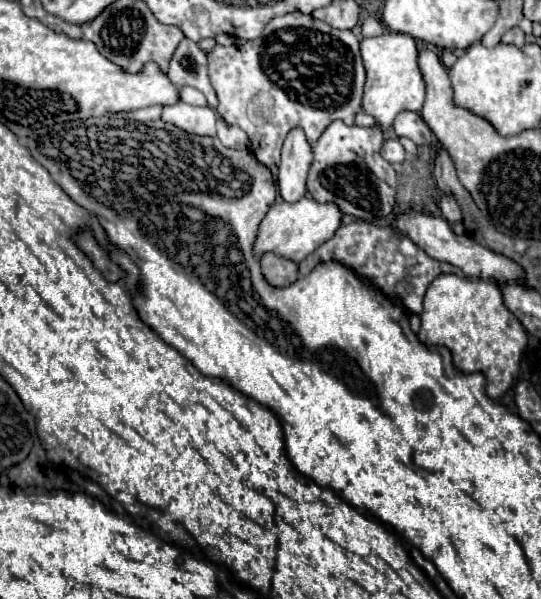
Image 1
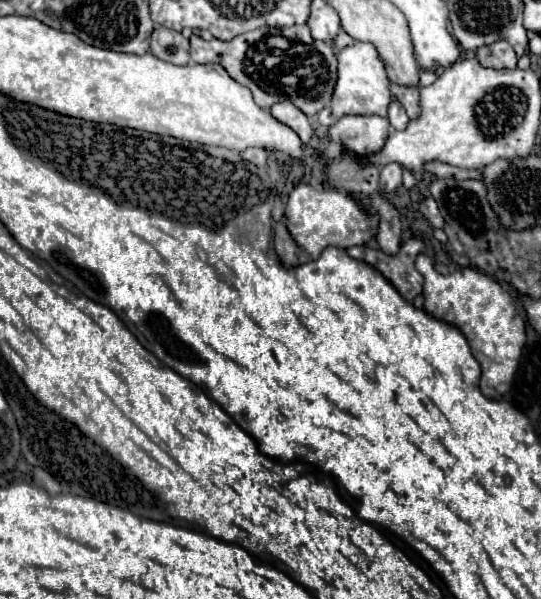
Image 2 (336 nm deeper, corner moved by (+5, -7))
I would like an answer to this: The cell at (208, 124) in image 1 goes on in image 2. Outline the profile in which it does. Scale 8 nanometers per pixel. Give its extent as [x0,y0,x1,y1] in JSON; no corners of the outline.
[151,25,189,65]

